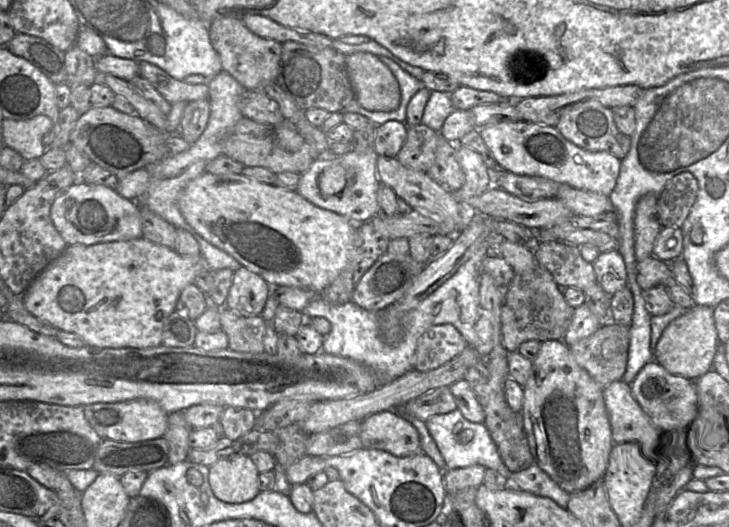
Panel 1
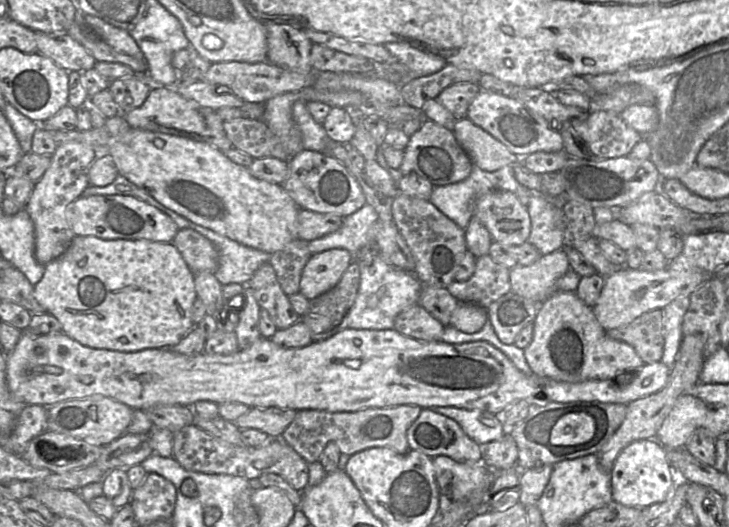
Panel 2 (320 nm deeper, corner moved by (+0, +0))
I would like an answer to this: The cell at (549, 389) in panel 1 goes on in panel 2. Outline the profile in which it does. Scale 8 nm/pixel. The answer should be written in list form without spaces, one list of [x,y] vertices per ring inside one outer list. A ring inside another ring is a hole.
[[[555,290],[541,304],[533,325],[533,339],[524,349],[524,356],[535,375],[571,383],[591,379],[616,381],[620,375],[634,376],[645,365],[632,346],[607,335],[607,331],[597,321],[592,307],[585,304],[575,292]]]

